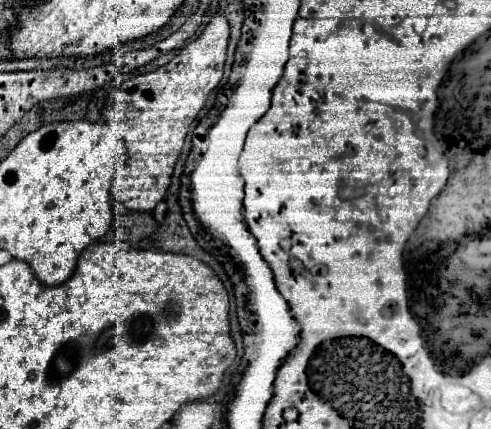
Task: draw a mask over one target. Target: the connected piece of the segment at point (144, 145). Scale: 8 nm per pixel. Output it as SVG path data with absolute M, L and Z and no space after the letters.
M215 16L205 26L201 36L189 40L177 52L177 56L173 56L173 60L169 64L165 64L153 72L139 74L139 76L125 80L119 88L114 88L107 96L101 118L97 122L105 120L105 122L117 124L119 132L125 140L125 148L127 148L125 182L121 186L115 184L111 192L113 192L113 198L123 202L129 210L151 212L155 208L155 204L165 198L165 192L171 184L171 174L173 174L175 162L181 154L185 136L189 132L189 124L197 118L199 110L205 106L209 92L219 84L219 80L223 76L223 64L227 58L227 42L229 42L229 22L223 16Z

